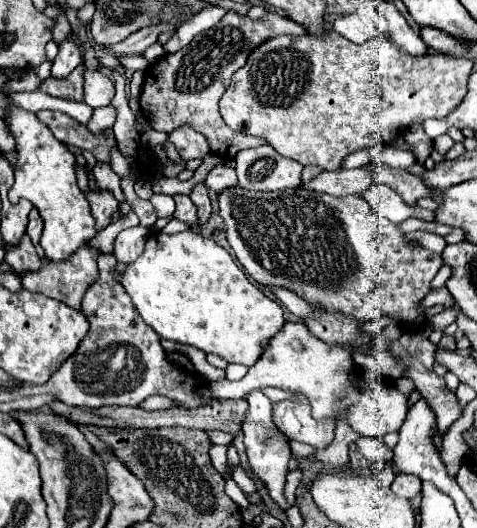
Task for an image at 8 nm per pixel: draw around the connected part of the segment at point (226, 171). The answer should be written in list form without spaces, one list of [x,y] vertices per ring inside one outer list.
[[[216,166],[208,172],[208,178],[206,178],[206,186],[212,188],[214,192],[224,192],[228,188],[236,188],[238,186],[238,180],[236,180],[236,172],[234,168],[228,168],[228,166]]]

